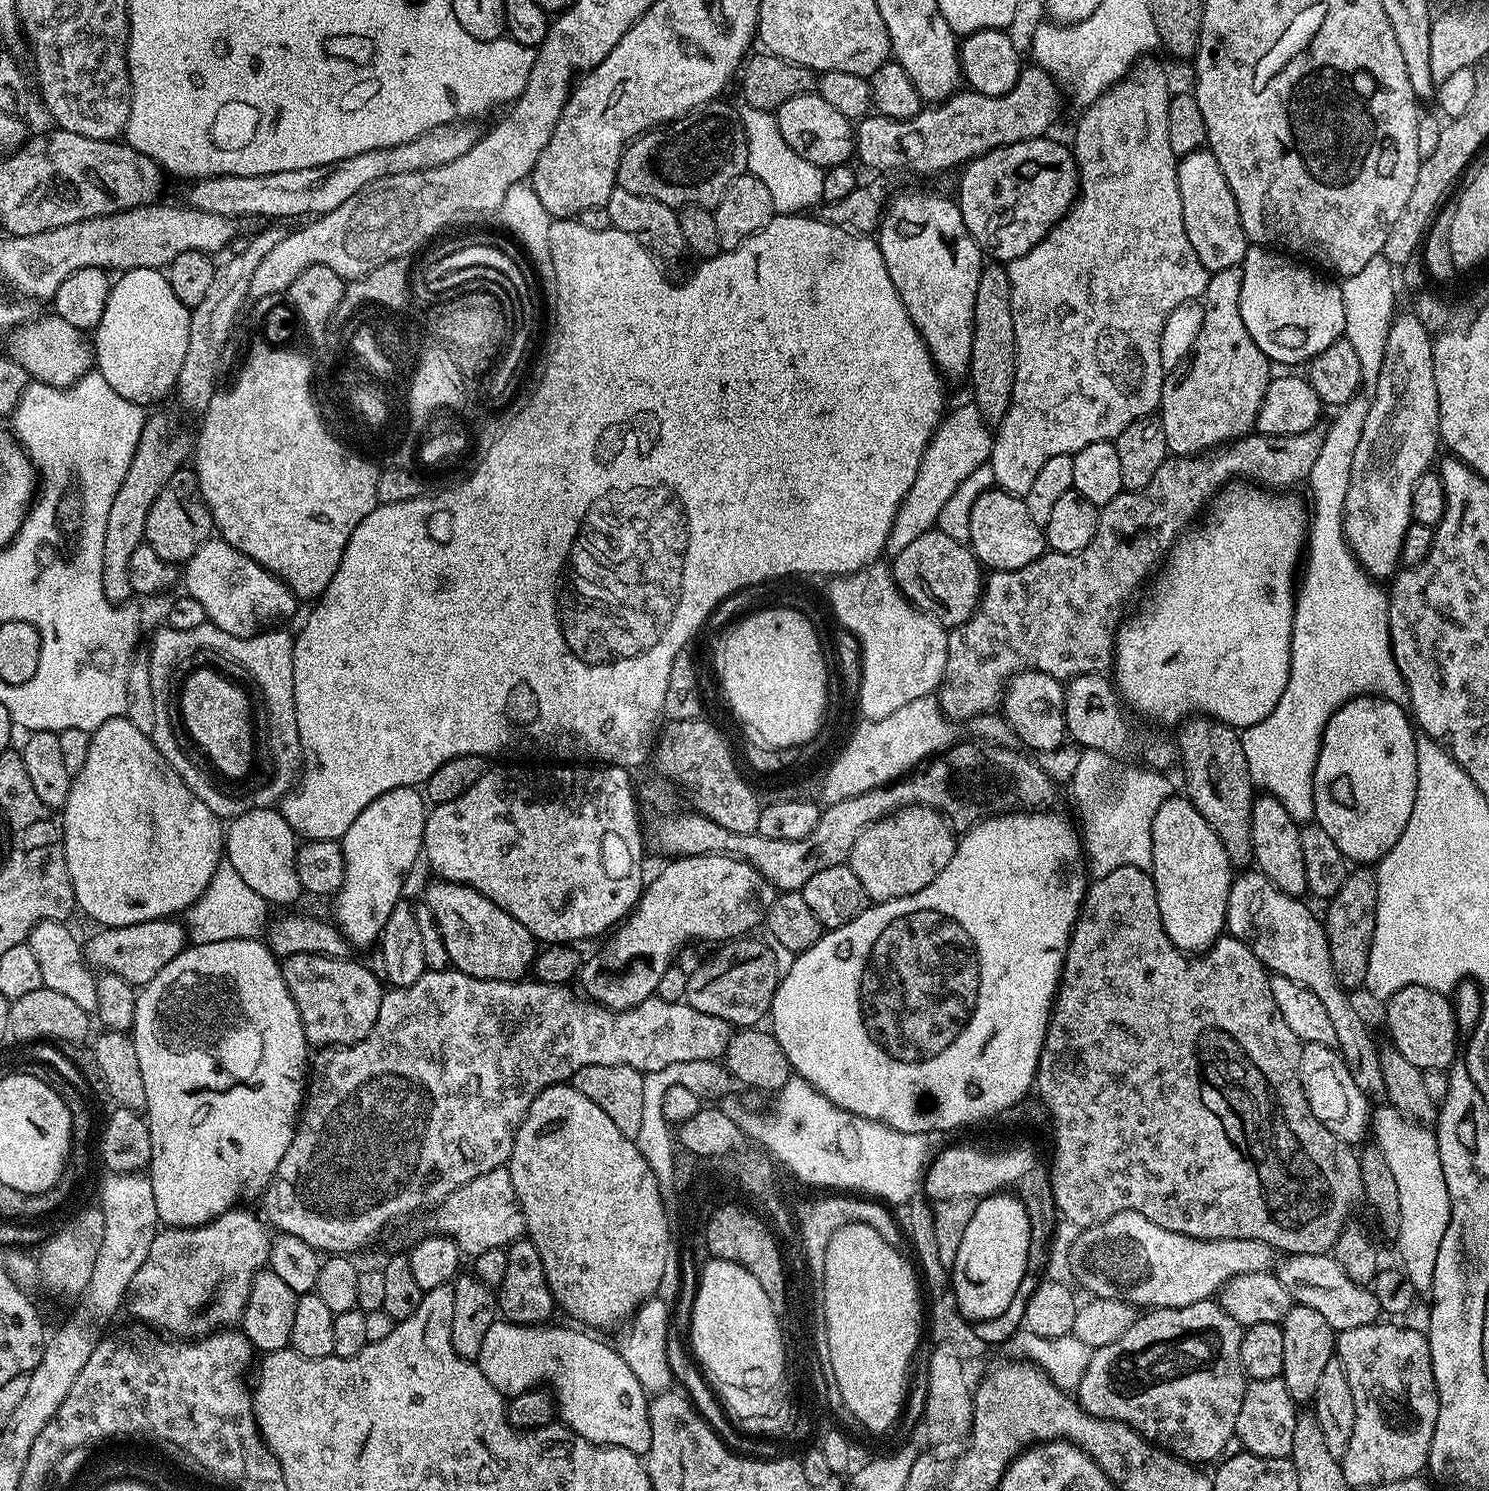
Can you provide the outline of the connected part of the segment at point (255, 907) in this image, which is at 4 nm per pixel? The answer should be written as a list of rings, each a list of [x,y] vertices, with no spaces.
[[[221,862],[210,886],[193,902],[186,913],[186,936],[192,944],[209,944],[223,940],[250,940],[259,937],[270,923],[270,905],[263,900],[246,881],[239,876],[238,870],[226,862]]]

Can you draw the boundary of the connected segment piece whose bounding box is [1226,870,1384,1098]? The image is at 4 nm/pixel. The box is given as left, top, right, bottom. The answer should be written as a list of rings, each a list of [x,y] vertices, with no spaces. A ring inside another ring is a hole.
[[[1253,870],[1253,872],[1244,872],[1235,877],[1232,881],[1230,898],[1228,899],[1228,922],[1227,931],[1234,938],[1238,938],[1261,962],[1269,973],[1285,976],[1291,980],[1296,980],[1306,990],[1318,994],[1322,998],[1322,1006],[1326,1006],[1326,1014],[1330,1014],[1330,1022],[1334,1022],[1334,1034],[1336,1035],[1336,1048],[1340,1057],[1346,1062],[1350,1070],[1350,1078],[1358,1082],[1358,1086],[1369,1097],[1378,1097],[1384,1091],[1384,1079],[1382,1078],[1382,1066],[1380,1065],[1380,1052],[1376,1044],[1372,1041],[1372,1036],[1368,1033],[1368,1028],[1364,1025],[1364,1020],[1360,1017],[1358,1009],[1352,1005],[1349,993],[1340,984],[1339,978],[1334,970],[1334,962],[1330,956],[1330,946],[1328,945],[1328,935],[1324,933],[1324,926],[1319,915],[1315,916],[1310,909],[1304,905],[1303,899],[1286,894],[1270,882],[1263,872]]]

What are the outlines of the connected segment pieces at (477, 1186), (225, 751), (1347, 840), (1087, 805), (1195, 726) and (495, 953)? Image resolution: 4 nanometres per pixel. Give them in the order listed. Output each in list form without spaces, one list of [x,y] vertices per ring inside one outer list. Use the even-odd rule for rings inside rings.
[[[507,1167],[495,1168],[466,1182],[466,1186],[454,1190],[454,1194],[450,1194],[431,1209],[427,1216],[427,1231],[437,1236],[448,1236],[456,1242],[464,1254],[468,1254],[472,1244],[478,1243],[479,1240],[488,1240],[484,1242],[519,1240],[526,1232],[524,1215],[516,1197],[514,1184],[510,1182]]]
[[[210,668],[194,671],[184,682],[180,696],[180,710],[184,724],[191,738],[202,748],[203,752],[213,760],[215,768],[230,778],[243,779],[249,765],[251,718],[247,703],[249,693],[236,688],[235,684]]]
[[[1379,694],[1346,701],[1322,734],[1314,770],[1314,820],[1353,865],[1383,861],[1410,822],[1418,790],[1417,735],[1409,713]]]
[[[1093,748],[1083,749],[1074,766],[1070,780],[1070,794],[1078,803],[1082,820],[1081,841],[1086,853],[1086,870],[1091,879],[1106,877],[1111,870],[1122,866],[1151,871],[1153,866],[1153,822],[1162,802],[1175,795],[1176,788],[1168,774],[1146,766],[1122,766],[1113,756]]]
[[[1196,714],[1179,729],[1178,756],[1184,760],[1184,780],[1188,783],[1186,799],[1210,822],[1233,865],[1244,866],[1252,854],[1252,801],[1254,781],[1246,754],[1242,750],[1240,732],[1210,716]]]
[[[433,879],[433,884],[425,890],[422,896],[423,903],[430,906],[430,914],[434,914],[434,922],[438,926],[438,934],[442,936],[442,942],[446,946],[448,963],[455,971],[473,976],[479,980],[514,980],[529,975],[532,962],[536,959],[538,951],[538,941],[536,937],[522,926],[506,910],[502,910],[490,898],[478,894],[472,888],[467,888],[464,884],[455,884],[449,880]]]

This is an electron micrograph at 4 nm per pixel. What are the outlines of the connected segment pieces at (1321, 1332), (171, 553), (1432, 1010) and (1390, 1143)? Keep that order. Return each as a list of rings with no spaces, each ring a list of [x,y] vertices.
[[[1293,1303],[1292,1309],[1284,1315],[1280,1324],[1282,1330],[1282,1379],[1290,1390],[1290,1398],[1298,1406],[1307,1405],[1315,1398],[1318,1382],[1322,1377],[1326,1364],[1334,1357],[1337,1333],[1318,1314],[1318,1310],[1310,1310],[1310,1306]]]
[[[181,470],[174,473],[158,498],[154,498],[154,506],[150,506],[144,531],[145,541],[154,550],[154,554],[158,554],[158,558],[180,566],[210,539],[213,532],[212,515],[200,493],[195,471]]]
[[[1402,986],[1402,990],[1395,992],[1386,1001],[1386,1008],[1388,1008],[1388,1036],[1392,1039],[1391,1047],[1398,1054],[1402,1054],[1402,1058],[1406,1058],[1406,1062],[1410,1062],[1410,1066],[1419,1068],[1424,1072],[1444,1072],[1457,1063],[1456,1036],[1458,1037],[1458,1029],[1456,1027],[1456,1009],[1453,1001],[1445,993],[1430,990],[1426,986]]]
[[[1383,1107],[1373,1113],[1370,1128],[1397,1183],[1400,1222],[1396,1239],[1402,1262],[1400,1266],[1416,1291],[1428,1292],[1432,1289],[1439,1243],[1450,1218],[1449,1194],[1441,1160],[1437,1158],[1435,1133],[1429,1127],[1403,1117],[1395,1108]]]

